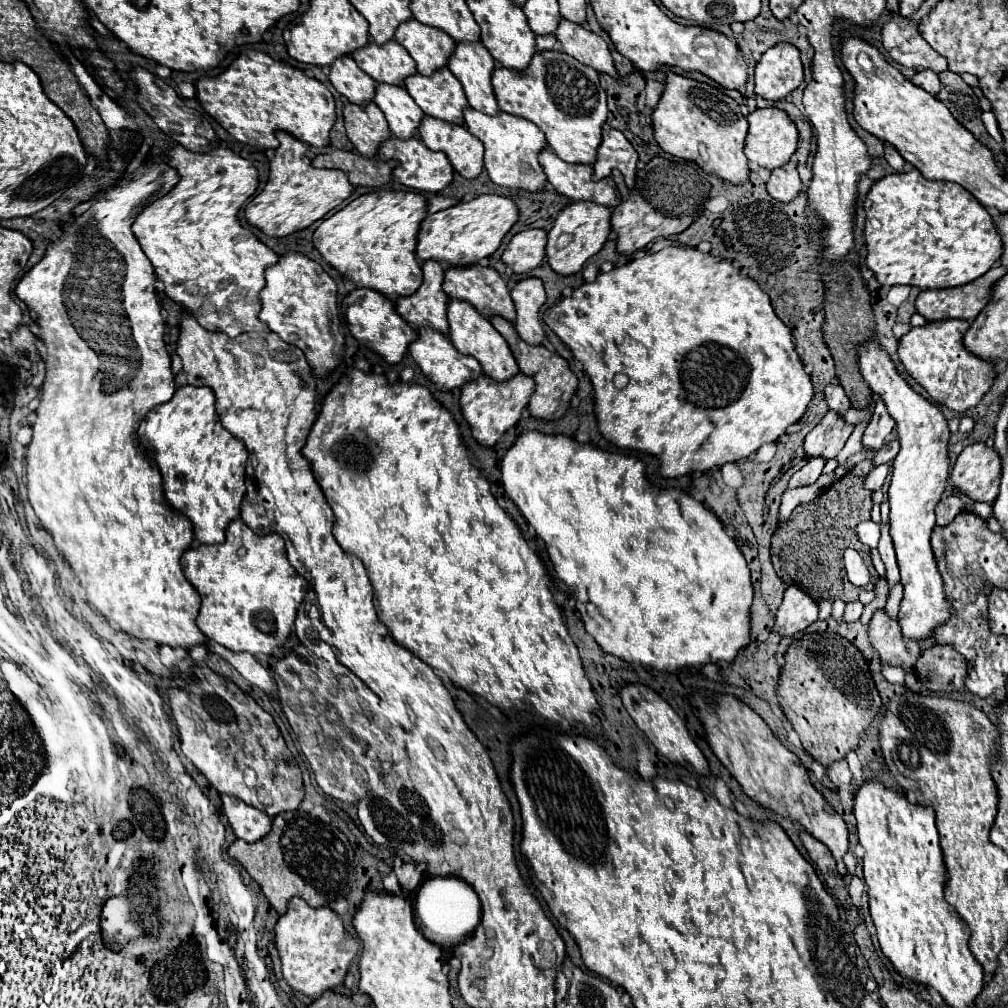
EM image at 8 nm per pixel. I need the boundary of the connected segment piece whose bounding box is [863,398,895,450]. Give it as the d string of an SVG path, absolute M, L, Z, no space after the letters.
M879 398L877 404L875 404L875 410L873 410L873 420L865 428L863 444L869 446L869 448L873 448L873 450L879 450L883 446L885 438L891 434L893 428L895 428L895 420L887 412L885 402Z

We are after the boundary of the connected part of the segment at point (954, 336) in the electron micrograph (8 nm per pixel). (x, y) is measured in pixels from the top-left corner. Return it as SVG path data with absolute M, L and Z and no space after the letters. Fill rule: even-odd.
M965 320L927 322L925 326L911 328L911 332L899 340L897 348L899 362L905 370L929 392L935 402L955 412L965 412L967 408L977 406L995 380L995 366L971 356L971 352L963 348L963 334L967 328L969 322Z

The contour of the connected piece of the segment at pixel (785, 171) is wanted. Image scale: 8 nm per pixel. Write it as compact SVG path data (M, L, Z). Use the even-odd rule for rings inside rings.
M787 162L783 168L771 170L767 192L779 202L791 202L801 192L801 178L795 162Z

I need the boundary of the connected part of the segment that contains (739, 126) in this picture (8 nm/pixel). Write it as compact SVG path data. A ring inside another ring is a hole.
M665 72L663 86L661 100L651 114L657 144L677 158L697 162L705 172L717 174L733 184L743 184L749 174L749 160L743 154L749 124L745 116L741 116L739 104L727 96L723 88L675 72Z

